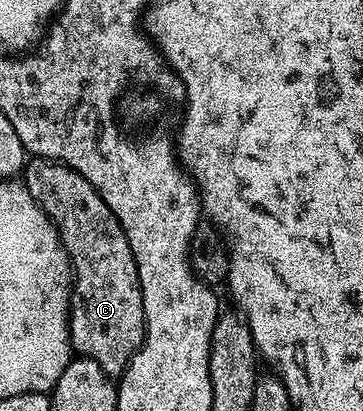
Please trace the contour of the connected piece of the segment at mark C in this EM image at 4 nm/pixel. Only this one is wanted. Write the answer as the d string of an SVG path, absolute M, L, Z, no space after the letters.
M31 158L26 161L21 176L29 194L33 194L48 218L54 221L60 241L71 257L71 266L74 269L70 310L71 347L79 356L87 356L97 362L97 366L101 366L107 376L118 378L129 366L136 350L143 344L143 335L147 333L137 266L123 227L119 225L109 206L99 197L94 186L67 165L53 160Z

